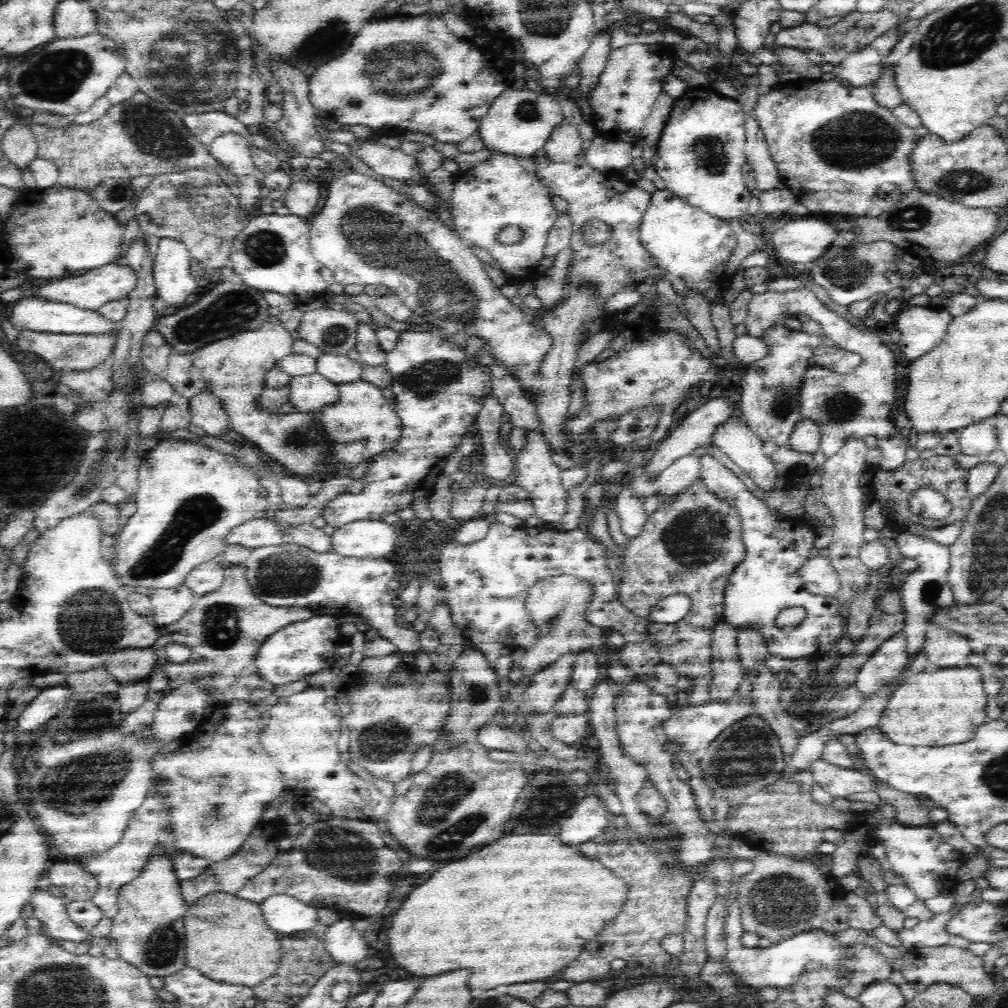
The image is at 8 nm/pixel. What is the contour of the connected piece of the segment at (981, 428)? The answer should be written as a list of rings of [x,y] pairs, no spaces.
[[[995,416],[971,424],[958,431],[960,452],[986,461],[988,455],[998,449]]]

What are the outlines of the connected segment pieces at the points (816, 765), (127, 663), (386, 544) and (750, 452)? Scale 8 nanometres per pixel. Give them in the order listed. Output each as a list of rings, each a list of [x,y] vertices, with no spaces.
[[[822,758],[812,763],[812,776],[814,783],[822,787],[824,792],[836,798],[857,798],[865,790],[873,790],[874,781],[869,776],[856,771],[854,768],[846,769],[826,762]]]
[[[152,647],[119,648],[108,660],[108,672],[120,684],[132,684],[146,678],[156,668],[156,654]]]
[[[357,520],[345,524],[331,536],[331,551],[353,559],[379,559],[396,544],[396,530],[382,520]]]
[[[737,413],[716,426],[710,442],[709,447],[718,448],[728,456],[760,489],[772,488],[776,470],[771,458],[764,454],[763,442]]]

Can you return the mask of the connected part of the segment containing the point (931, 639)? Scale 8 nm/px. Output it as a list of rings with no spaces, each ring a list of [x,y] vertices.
[[[932,626],[928,630],[923,652],[930,669],[934,666],[947,669],[966,666],[967,656],[971,653],[971,646],[967,638],[955,632],[948,632]]]

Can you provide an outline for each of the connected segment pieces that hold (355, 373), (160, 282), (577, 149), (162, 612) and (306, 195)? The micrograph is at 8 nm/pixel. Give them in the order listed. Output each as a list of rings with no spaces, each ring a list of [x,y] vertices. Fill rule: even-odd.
[[[324,354],[317,360],[317,373],[336,384],[350,384],[363,378],[363,366],[346,355]]]
[[[159,238],[156,244],[154,280],[156,296],[168,304],[178,304],[190,294],[199,292],[199,287],[192,280],[191,254],[186,245],[177,238]]]
[[[565,122],[550,134],[550,138],[543,148],[545,158],[561,165],[575,161],[585,151],[578,129]]]
[[[185,584],[178,588],[151,589],[149,594],[152,607],[149,619],[157,628],[182,620],[195,599]]]
[[[306,178],[295,180],[282,197],[284,206],[282,212],[302,219],[310,218],[318,211],[323,199],[324,190],[320,186],[324,185]]]

